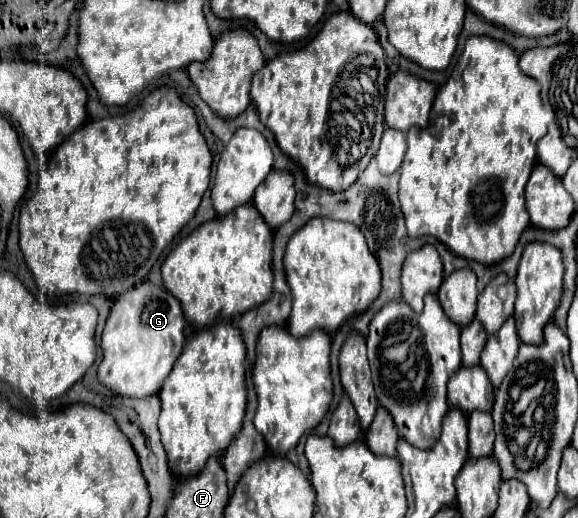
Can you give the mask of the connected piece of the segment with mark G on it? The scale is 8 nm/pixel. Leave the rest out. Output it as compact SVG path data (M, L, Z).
M142 282L140 286L134 286L130 294L122 294L122 298L116 298L100 338L102 346L102 362L98 366L100 384L128 398L148 398L150 394L158 394L162 382L170 374L172 364L176 362L176 358L182 352L182 346L186 343L185 325L184 310L180 302L168 290L154 286L150 282Z

